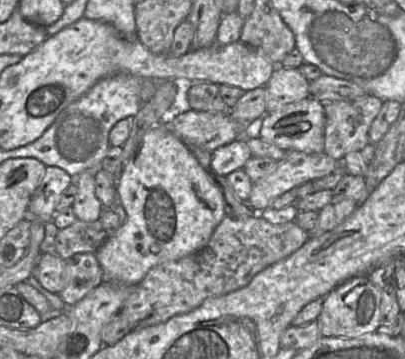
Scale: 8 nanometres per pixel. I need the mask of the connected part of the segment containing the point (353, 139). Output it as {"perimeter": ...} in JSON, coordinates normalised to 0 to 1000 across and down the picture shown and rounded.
{"perimeter":[[[904,265],[879,279],[825,281],[802,290],[802,409],[800,423],[832,448],[874,421],[889,423],[911,393],[911,359],[938,312],[946,281]]]}

